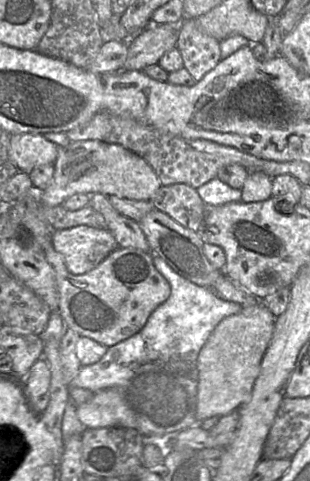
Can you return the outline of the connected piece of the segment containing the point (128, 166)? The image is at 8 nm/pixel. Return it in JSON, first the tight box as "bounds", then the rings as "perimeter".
{"bounds":[39,140,161,207],"perimeter":[[[99,140],[71,142],[59,147],[54,162],[54,177],[50,184],[39,193],[41,204],[54,207],[77,193],[117,196],[132,200],[150,201],[161,187],[161,182],[149,163],[134,152],[119,144]]]}

